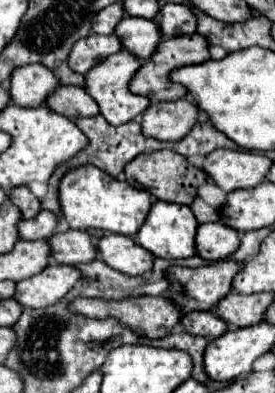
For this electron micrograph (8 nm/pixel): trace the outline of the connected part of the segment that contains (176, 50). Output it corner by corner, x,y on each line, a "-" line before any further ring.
194,32
194,34
184,34
184,36
174,36
174,38
162,38
158,44
156,54
142,64
142,68
138,70
138,76
134,76
130,80
130,92
140,94
140,96
148,96
152,102
162,102
162,100
180,100
188,94
188,90
182,84
174,84
170,80
170,72
180,68
180,66
188,66
188,64
200,64
210,60
210,42
206,40
206,36

